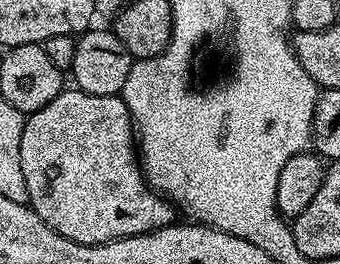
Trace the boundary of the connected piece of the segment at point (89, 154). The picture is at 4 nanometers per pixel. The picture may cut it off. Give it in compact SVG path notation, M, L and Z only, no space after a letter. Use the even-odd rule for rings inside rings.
M74 87L64 88L62 93L45 107L41 107L35 113L30 114L23 122L21 131L21 171L25 175L25 187L27 188L27 204L57 235L65 235L65 239L73 239L73 243L85 243L86 245L100 245L106 241L116 241L122 237L132 237L142 233L151 233L155 229L163 229L176 220L177 210L162 193L156 193L147 183L147 178L143 175L143 167L139 163L139 154L137 152L137 138L135 130L131 124L131 116L127 110L122 96L114 97L94 97L85 91Z

